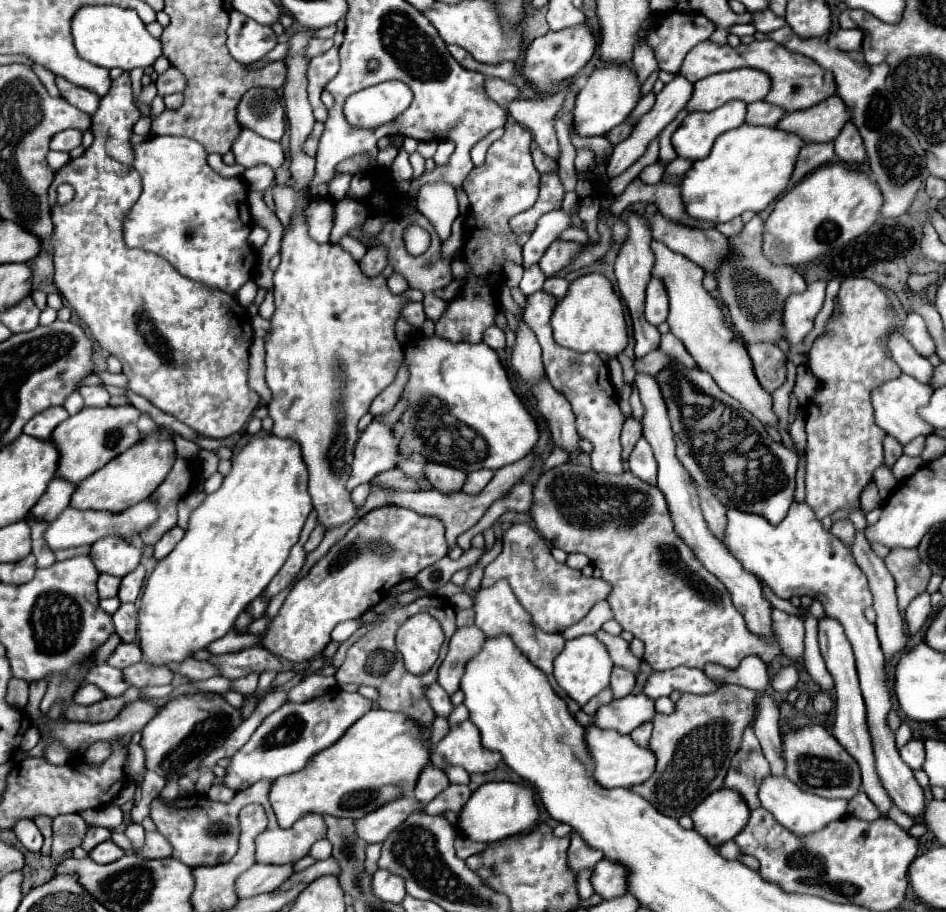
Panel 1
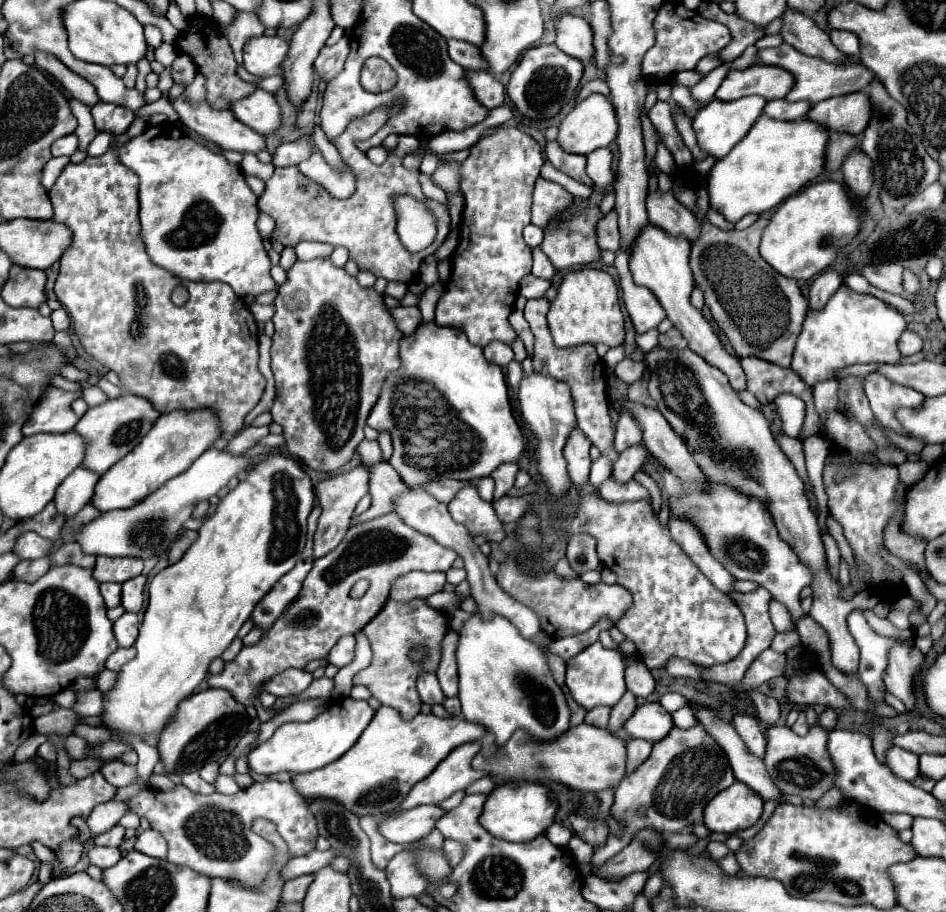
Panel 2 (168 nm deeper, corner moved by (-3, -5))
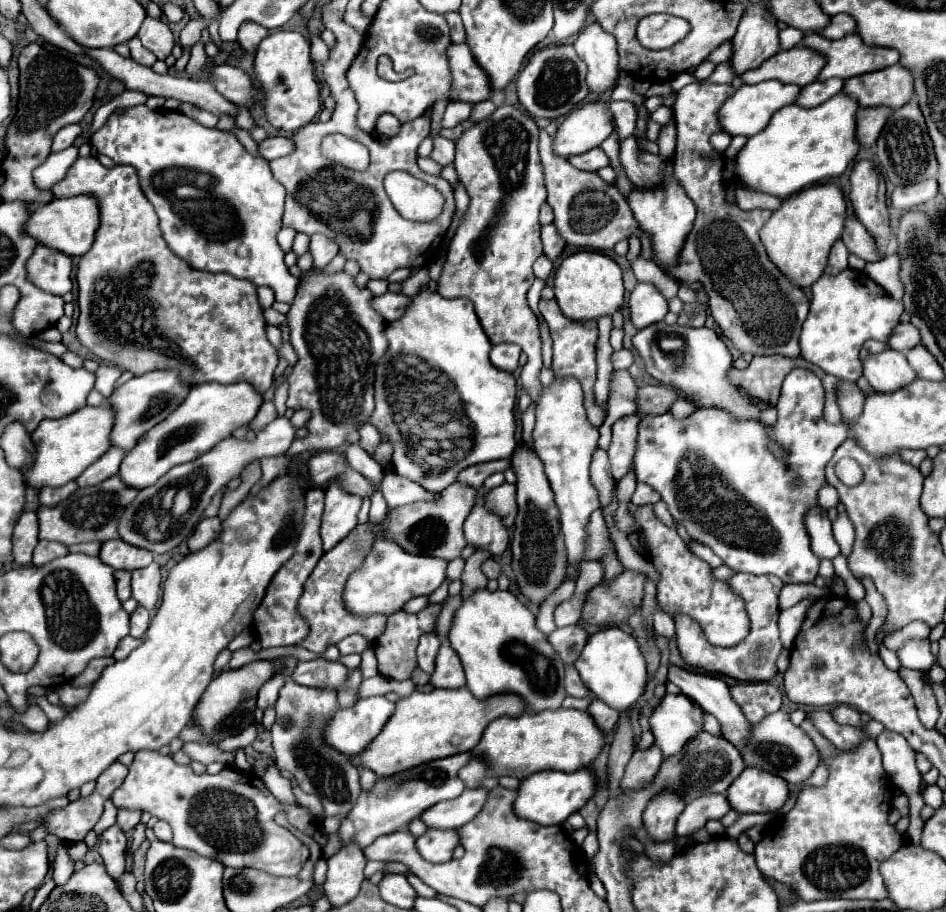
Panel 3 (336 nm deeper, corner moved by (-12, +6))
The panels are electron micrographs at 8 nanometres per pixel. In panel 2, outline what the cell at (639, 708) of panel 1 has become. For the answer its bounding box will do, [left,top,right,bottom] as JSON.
[625,703,675,743]

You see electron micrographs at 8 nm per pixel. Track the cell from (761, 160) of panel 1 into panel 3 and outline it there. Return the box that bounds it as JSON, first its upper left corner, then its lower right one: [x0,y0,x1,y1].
[734,94,860,198]

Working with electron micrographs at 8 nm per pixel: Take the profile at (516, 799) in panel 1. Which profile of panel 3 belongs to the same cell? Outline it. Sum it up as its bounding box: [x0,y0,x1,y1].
[514,768,594,826]

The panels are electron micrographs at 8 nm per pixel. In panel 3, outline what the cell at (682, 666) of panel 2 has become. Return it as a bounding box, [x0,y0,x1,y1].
[654,608,676,638]

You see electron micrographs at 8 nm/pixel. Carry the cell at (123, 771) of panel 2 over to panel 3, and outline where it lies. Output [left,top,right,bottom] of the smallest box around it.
[112,750,320,876]

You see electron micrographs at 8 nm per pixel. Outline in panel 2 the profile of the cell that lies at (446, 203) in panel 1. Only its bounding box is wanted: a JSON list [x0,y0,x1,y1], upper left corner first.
[419,173,447,203]

